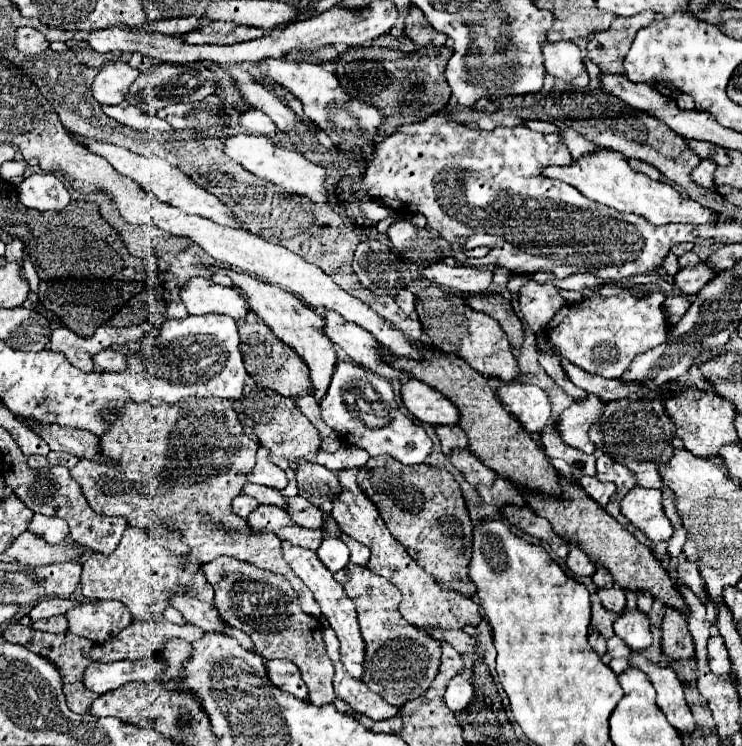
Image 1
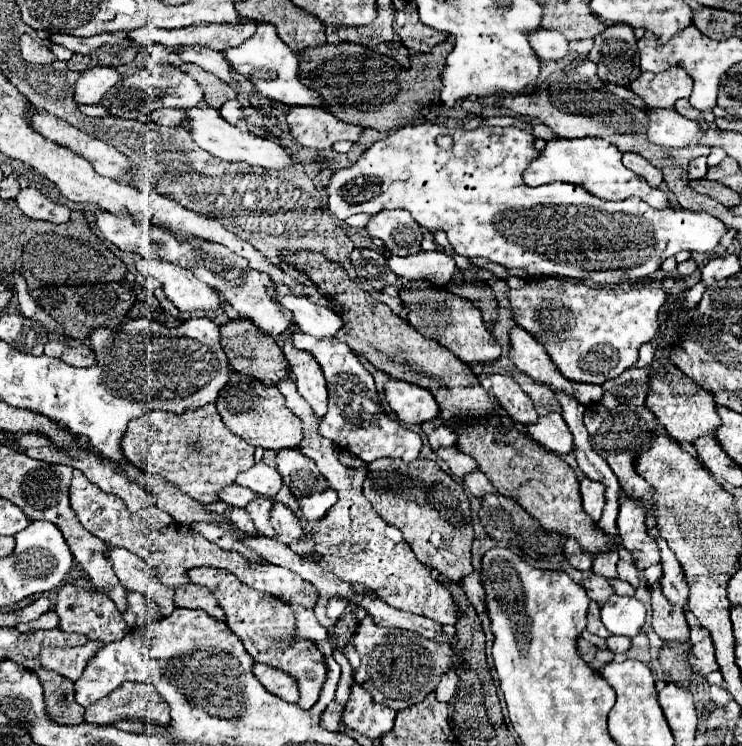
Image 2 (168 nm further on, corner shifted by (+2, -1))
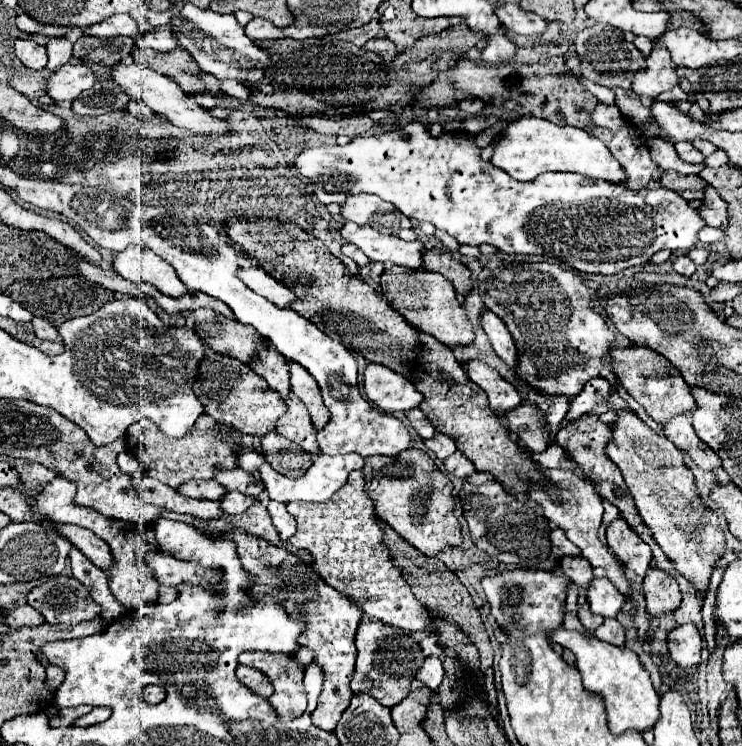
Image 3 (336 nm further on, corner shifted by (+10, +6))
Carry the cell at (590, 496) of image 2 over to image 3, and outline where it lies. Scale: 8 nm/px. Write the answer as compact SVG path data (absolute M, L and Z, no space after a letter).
M547 469L545 473L549 477L549 481L553 481L557 487L559 487L559 497L561 497L561 505L563 509L551 509L551 499L545 495L545 491L541 487L533 487L531 489L531 499L537 501L543 509L545 509L545 517L549 521L553 521L557 527L561 527L569 541L573 541L579 549L581 549L581 555L593 565L593 567L603 567L607 571L607 577L611 579L611 583L625 595L629 597L629 581L625 577L625 571L623 571L623 565L621 561L617 561L617 557L613 553L609 553L609 549L599 541L597 533L599 533L599 527L601 527L601 517L603 517L603 503L601 503L601 497L599 493L595 491L591 479L587 477L581 477L581 475L569 475L569 471L561 471L561 469Z

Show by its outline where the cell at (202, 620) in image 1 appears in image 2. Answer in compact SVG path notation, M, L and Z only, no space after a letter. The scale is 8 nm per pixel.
M107 548L107 560L111 562L117 578L121 580L121 584L129 590L129 592L141 592L147 598L151 598L159 610L159 614L169 616L175 610L175 602L173 602L173 588L163 588L157 578L155 572L149 564L145 564L137 554L125 550L125 548Z

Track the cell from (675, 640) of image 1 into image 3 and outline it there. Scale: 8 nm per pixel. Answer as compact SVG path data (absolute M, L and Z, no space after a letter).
M649 569L643 579L643 593L647 603L647 613L651 617L675 613L681 605L681 591L677 581L661 569Z

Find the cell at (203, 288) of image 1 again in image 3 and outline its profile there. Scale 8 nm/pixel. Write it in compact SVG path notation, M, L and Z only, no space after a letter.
M127 247L125 251L117 253L113 259L113 269L125 279L131 279L135 283L149 283L161 293L175 299L187 293L187 287L177 277L173 265L165 263L163 257L145 247Z

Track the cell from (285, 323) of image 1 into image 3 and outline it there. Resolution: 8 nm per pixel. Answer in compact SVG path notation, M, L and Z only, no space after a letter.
M287 361L287 367L289 367L289 377L291 377L291 391L309 409L315 429L321 429L321 425L325 425L325 421L329 421L329 409L323 405L317 381L313 379L313 375L309 371L305 371L305 367L297 365L295 361Z

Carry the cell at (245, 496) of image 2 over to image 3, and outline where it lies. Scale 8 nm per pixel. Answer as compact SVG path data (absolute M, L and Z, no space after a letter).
M193 479L193 481L187 481L179 487L179 493L183 493L185 497L193 497L193 499L221 499L225 497L227 489L217 483L215 479Z

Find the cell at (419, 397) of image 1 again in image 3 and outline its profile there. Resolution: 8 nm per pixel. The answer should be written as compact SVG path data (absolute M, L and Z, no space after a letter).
M377 363L367 365L363 387L367 399L385 413L405 413L419 407L423 401L423 395L409 379Z

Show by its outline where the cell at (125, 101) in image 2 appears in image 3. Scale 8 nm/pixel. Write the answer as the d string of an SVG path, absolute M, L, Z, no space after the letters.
M103 79L73 101L73 111L79 115L103 115L127 109L129 103L131 97L113 79Z

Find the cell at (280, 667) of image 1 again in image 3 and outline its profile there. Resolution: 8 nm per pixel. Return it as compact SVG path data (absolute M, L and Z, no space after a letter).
M239 665L239 669L237 669L237 679L239 679L243 685L251 687L255 693L261 693L261 697L267 697L267 699L269 699L269 697L273 695L273 685L271 685L271 681L265 677L265 673L261 673L261 671L253 669L253 667Z

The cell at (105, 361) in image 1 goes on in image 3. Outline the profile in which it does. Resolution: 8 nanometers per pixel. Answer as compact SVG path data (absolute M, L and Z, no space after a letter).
M35 339L33 345L37 349L41 349L43 353L47 353L47 355L59 355L59 353L63 353L63 343L61 341L41 341L41 339Z

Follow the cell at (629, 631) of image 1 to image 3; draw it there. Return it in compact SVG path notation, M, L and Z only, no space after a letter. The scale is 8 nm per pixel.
M595 577L587 591L587 601L595 615L605 619L615 619L617 613L625 607L627 597L615 589L615 585L607 577Z

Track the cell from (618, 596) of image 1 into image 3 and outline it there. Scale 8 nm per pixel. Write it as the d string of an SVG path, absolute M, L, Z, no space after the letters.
M563 557L561 559L561 569L565 571L565 575L581 589L587 591L593 579L593 565L589 561L585 561L585 557Z

